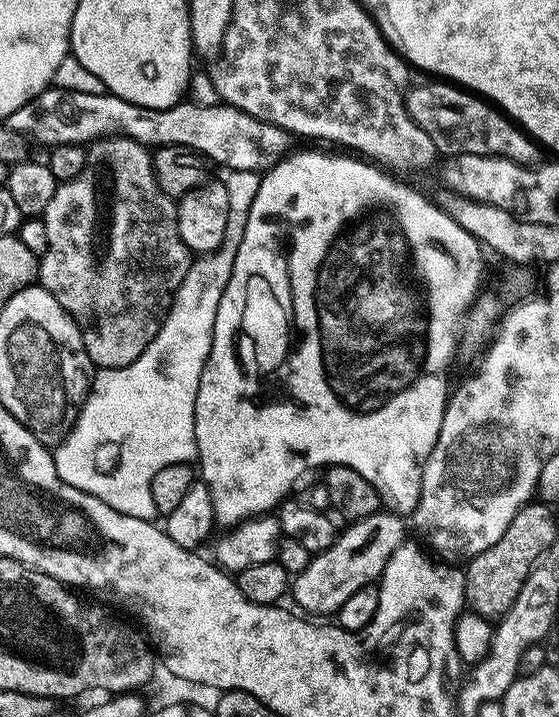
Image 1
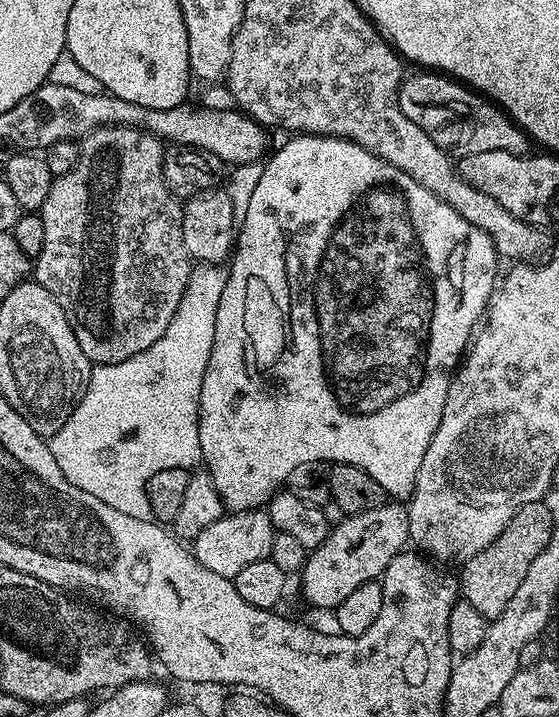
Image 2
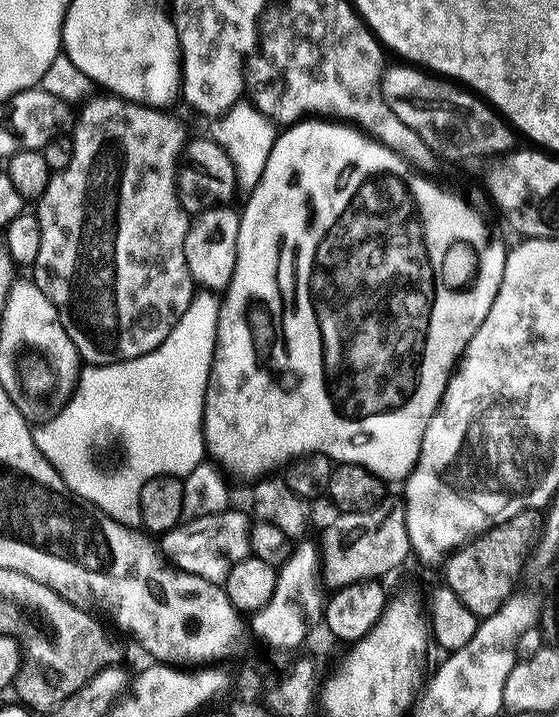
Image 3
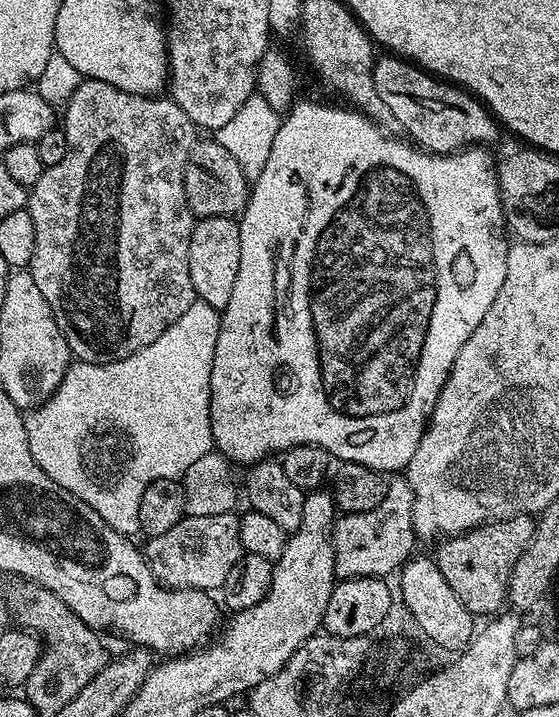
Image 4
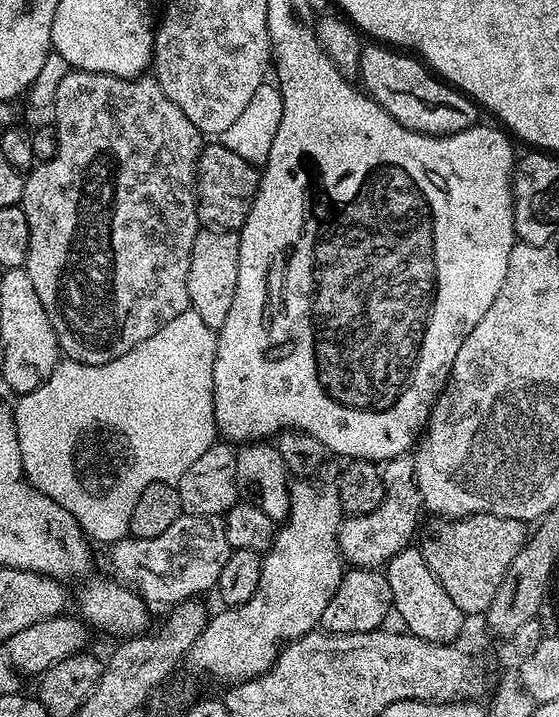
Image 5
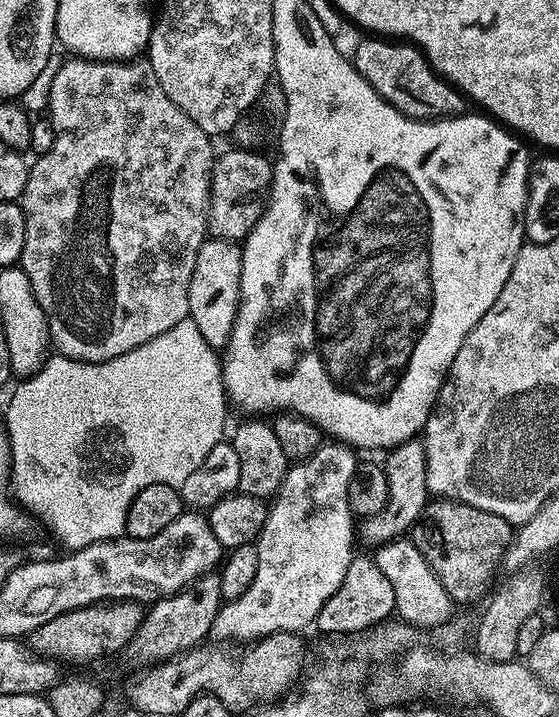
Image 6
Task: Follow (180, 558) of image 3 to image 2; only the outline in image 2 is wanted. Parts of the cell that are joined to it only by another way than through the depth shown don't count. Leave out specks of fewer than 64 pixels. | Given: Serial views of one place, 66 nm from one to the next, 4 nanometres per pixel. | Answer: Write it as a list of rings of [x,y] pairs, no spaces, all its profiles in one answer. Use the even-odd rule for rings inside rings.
[[[267,511],[233,512],[215,520],[202,534],[191,541],[190,552],[206,570],[214,574],[222,574],[226,579],[235,581],[238,570],[250,566],[250,562],[267,560],[272,554],[272,543],[277,530],[270,522]]]

